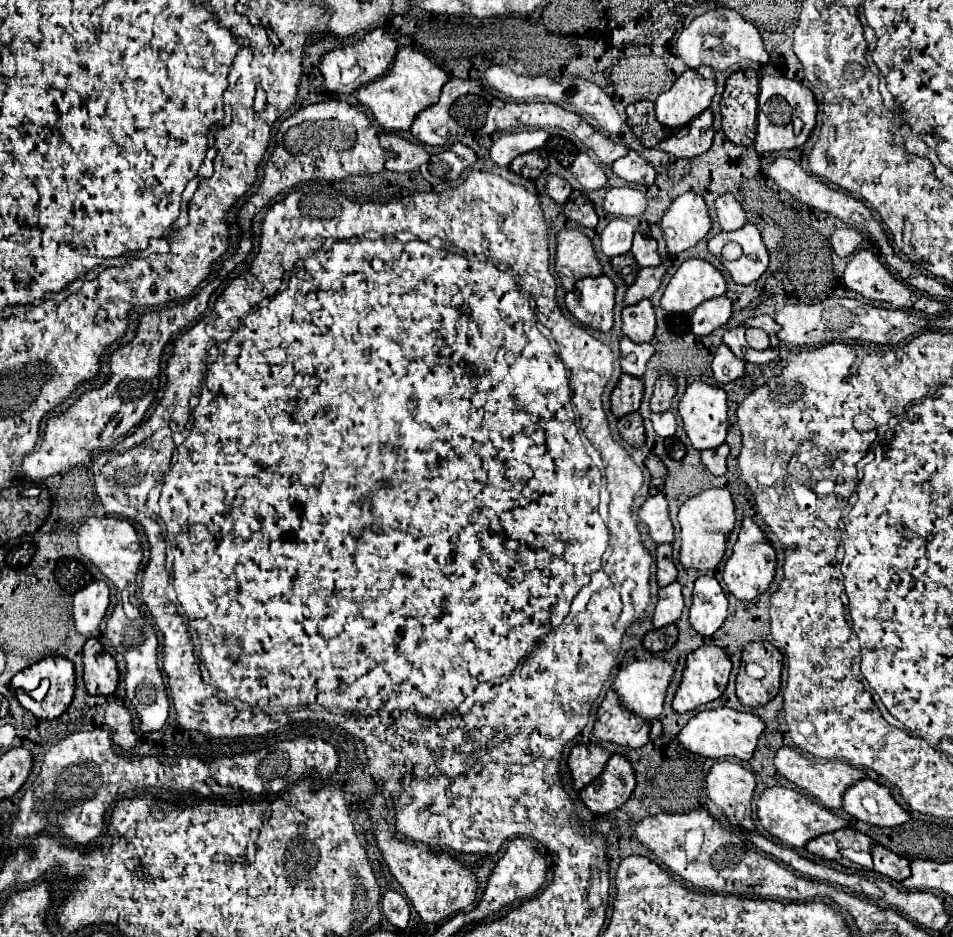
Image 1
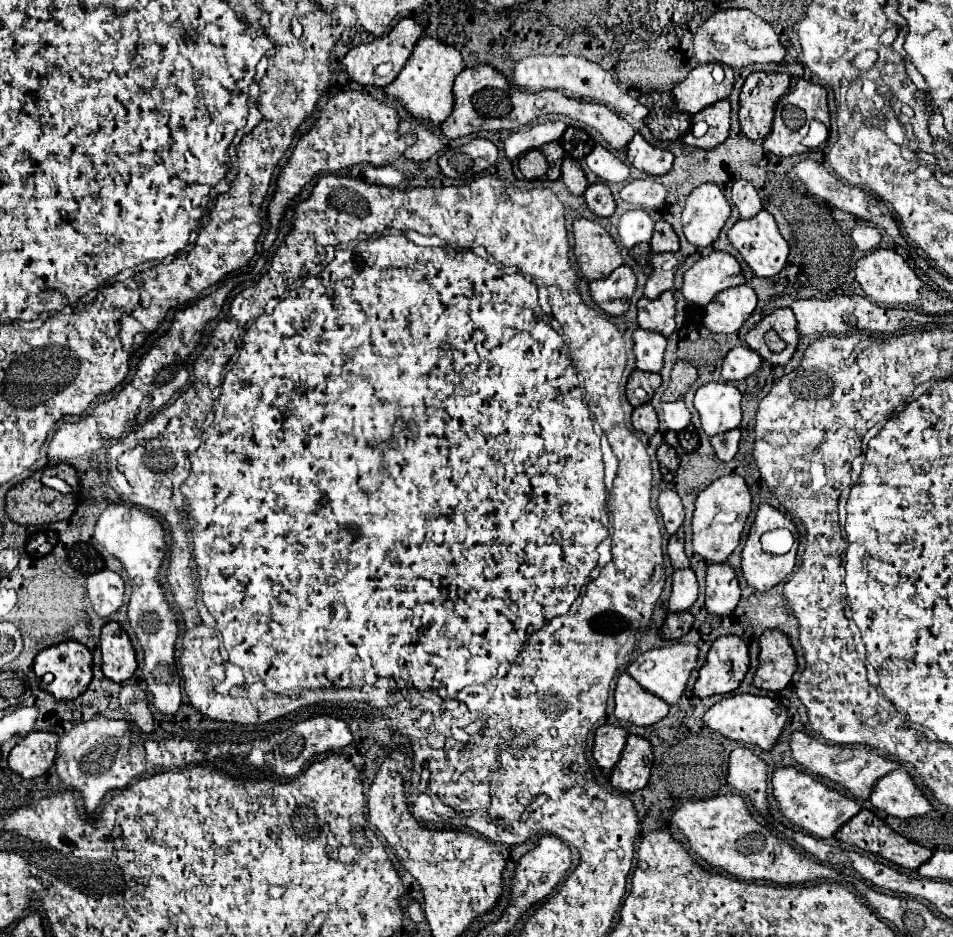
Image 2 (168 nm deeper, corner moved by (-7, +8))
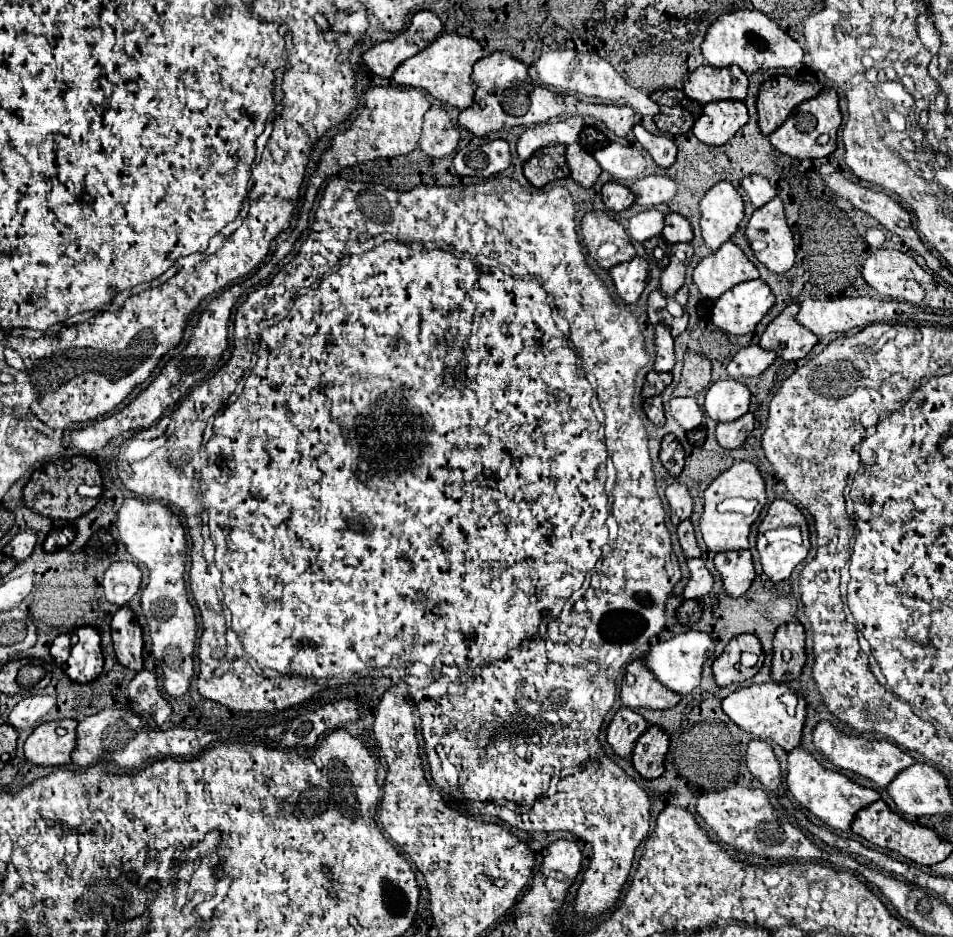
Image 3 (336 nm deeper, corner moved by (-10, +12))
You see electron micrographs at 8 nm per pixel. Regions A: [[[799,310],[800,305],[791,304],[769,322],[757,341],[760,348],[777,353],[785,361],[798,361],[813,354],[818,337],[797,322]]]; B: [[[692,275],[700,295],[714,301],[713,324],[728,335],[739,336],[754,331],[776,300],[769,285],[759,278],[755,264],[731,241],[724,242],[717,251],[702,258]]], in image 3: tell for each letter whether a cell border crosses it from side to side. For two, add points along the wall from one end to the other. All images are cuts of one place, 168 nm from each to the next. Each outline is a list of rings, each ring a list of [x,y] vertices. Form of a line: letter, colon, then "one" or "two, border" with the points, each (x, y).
A: one
B: two, border (758, 278), (737, 283), (714, 301)

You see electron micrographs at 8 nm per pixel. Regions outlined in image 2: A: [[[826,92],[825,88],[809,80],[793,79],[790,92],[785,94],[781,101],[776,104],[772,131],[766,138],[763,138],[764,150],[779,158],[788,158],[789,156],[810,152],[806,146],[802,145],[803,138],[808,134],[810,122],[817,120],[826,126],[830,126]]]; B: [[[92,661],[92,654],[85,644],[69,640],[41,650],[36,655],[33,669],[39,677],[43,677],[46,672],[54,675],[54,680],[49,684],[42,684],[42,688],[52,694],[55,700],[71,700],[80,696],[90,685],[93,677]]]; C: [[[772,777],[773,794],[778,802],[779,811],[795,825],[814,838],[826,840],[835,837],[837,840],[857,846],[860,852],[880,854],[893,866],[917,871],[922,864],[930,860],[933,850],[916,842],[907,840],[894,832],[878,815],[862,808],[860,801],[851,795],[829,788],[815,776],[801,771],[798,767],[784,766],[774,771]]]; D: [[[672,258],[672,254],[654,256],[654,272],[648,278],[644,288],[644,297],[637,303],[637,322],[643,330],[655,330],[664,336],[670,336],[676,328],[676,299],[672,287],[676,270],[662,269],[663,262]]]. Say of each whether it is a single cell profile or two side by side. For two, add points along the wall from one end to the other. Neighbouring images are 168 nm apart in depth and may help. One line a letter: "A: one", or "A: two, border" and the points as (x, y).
A: one
B: one
C: two, border (863, 809), (856, 813), (835, 836)
D: two, border (671, 291), (666, 290), (654, 298), (644, 297)

